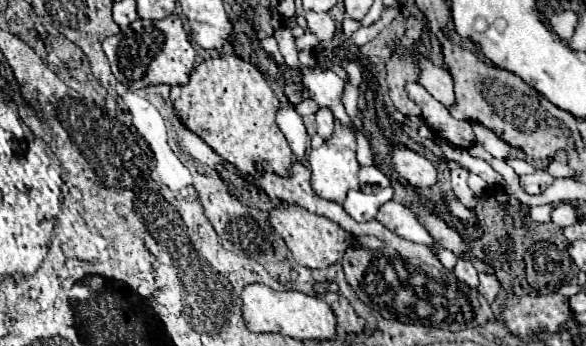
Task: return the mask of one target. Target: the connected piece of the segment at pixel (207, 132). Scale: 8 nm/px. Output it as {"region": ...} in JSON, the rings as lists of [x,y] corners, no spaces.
{"region":[[[233,54],[211,56],[195,66],[191,80],[185,86],[171,88],[171,102],[181,114],[183,124],[241,174],[251,174],[253,168],[263,168],[287,176],[291,148],[275,124],[279,100],[253,64],[243,62]]]}

